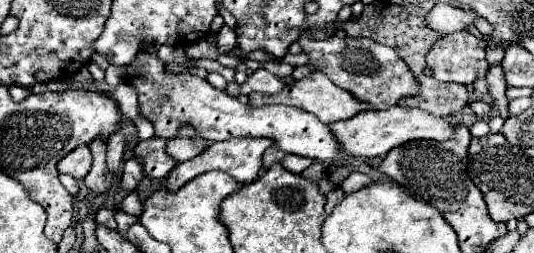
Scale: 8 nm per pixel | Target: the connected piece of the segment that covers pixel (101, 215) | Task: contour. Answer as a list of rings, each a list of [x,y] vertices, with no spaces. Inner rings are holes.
[[[100,209],[98,213],[96,213],[96,223],[100,223],[100,225],[104,225],[104,227],[108,227],[108,229],[116,229],[116,221],[114,221],[114,213],[110,211],[110,209]]]

